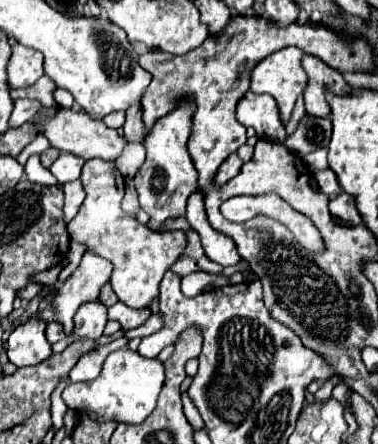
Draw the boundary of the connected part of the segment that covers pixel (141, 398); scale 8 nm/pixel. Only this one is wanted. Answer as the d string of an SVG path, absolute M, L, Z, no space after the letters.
M122 347L106 357L100 375L94 381L70 383L64 389L62 399L70 409L86 413L94 421L100 423L116 421L138 425L154 411L162 383L164 383L164 365L158 359L144 359L130 347Z

